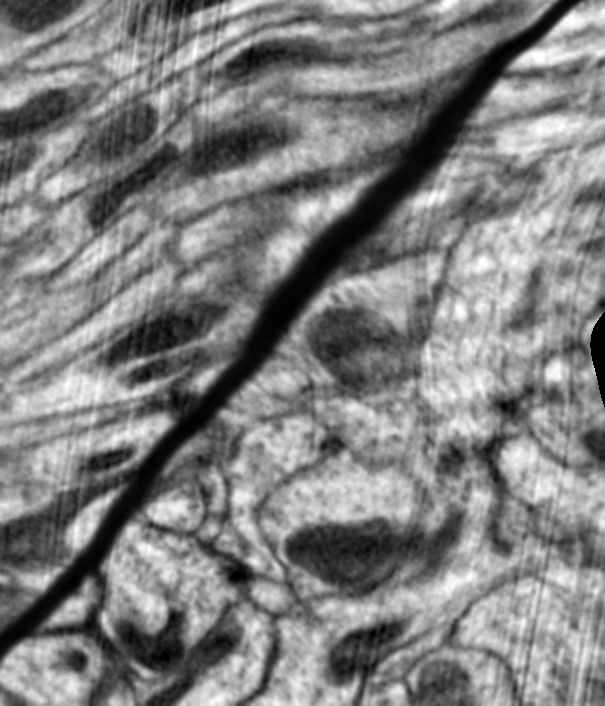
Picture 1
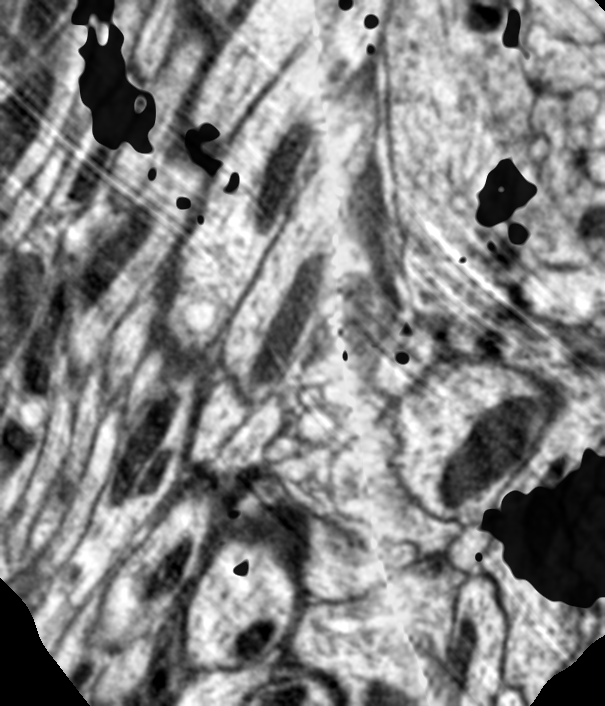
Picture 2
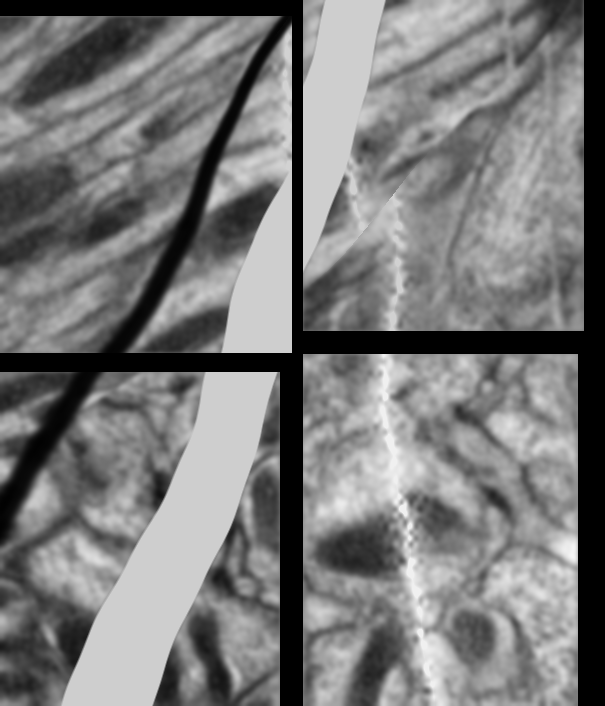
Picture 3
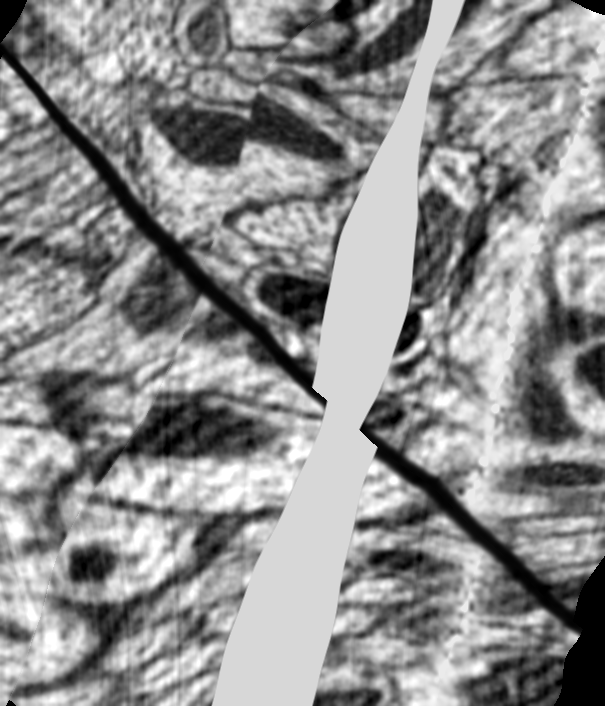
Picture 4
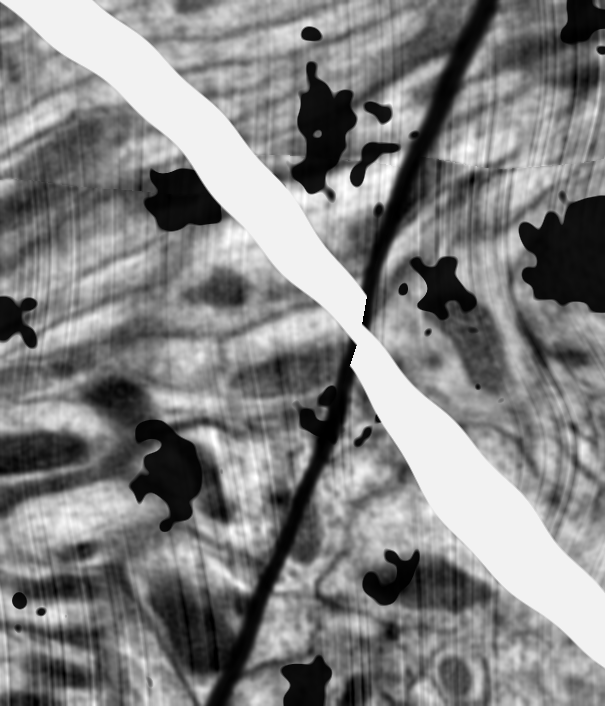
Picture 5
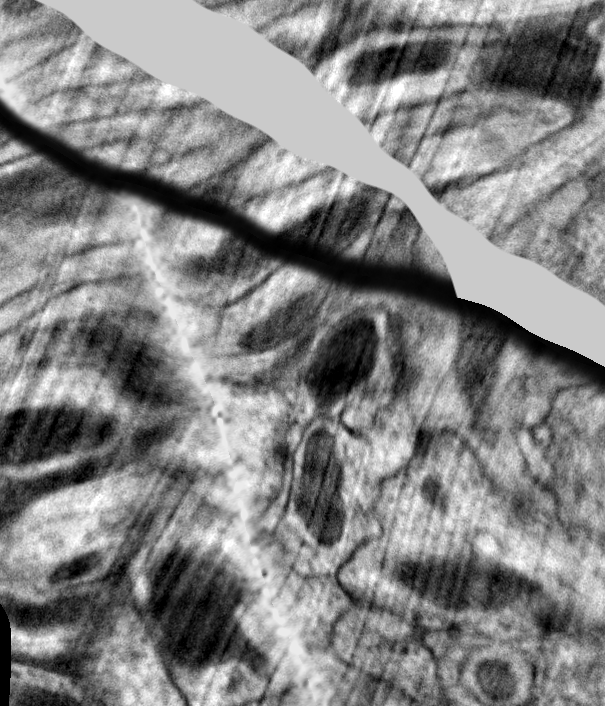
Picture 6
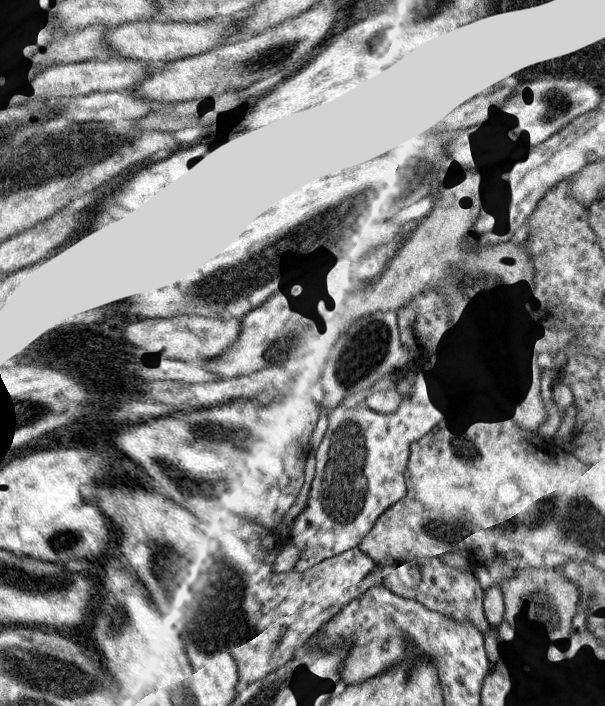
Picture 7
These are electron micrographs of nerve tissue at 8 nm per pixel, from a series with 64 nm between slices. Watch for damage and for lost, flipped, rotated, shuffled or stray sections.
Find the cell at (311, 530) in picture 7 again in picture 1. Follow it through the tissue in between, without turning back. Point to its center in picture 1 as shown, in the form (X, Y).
(265, 456)

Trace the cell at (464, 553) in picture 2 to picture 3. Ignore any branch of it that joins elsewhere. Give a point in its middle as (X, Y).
(313, 612)

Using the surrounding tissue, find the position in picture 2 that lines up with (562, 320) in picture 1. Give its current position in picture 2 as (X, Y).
(512, 128)

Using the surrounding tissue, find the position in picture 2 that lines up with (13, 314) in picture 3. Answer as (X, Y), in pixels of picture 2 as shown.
(70, 431)

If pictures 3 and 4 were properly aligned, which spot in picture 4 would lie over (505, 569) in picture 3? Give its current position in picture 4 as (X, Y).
(160, 74)

